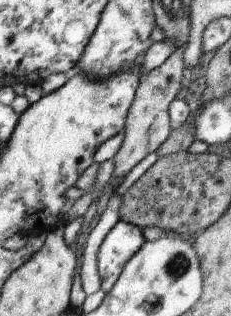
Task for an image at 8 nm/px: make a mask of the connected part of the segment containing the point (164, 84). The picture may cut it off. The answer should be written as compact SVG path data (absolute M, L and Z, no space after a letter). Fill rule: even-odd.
M184 45L176 47L174 52L160 66L140 80L134 94L134 101L130 104L125 119L121 146L112 158L114 171L109 182L113 185L119 184L136 164L146 155L155 152L164 143L164 140L168 139L172 129L169 124L167 109L181 88L180 80L182 80L182 70L184 68L183 51L185 48Z

